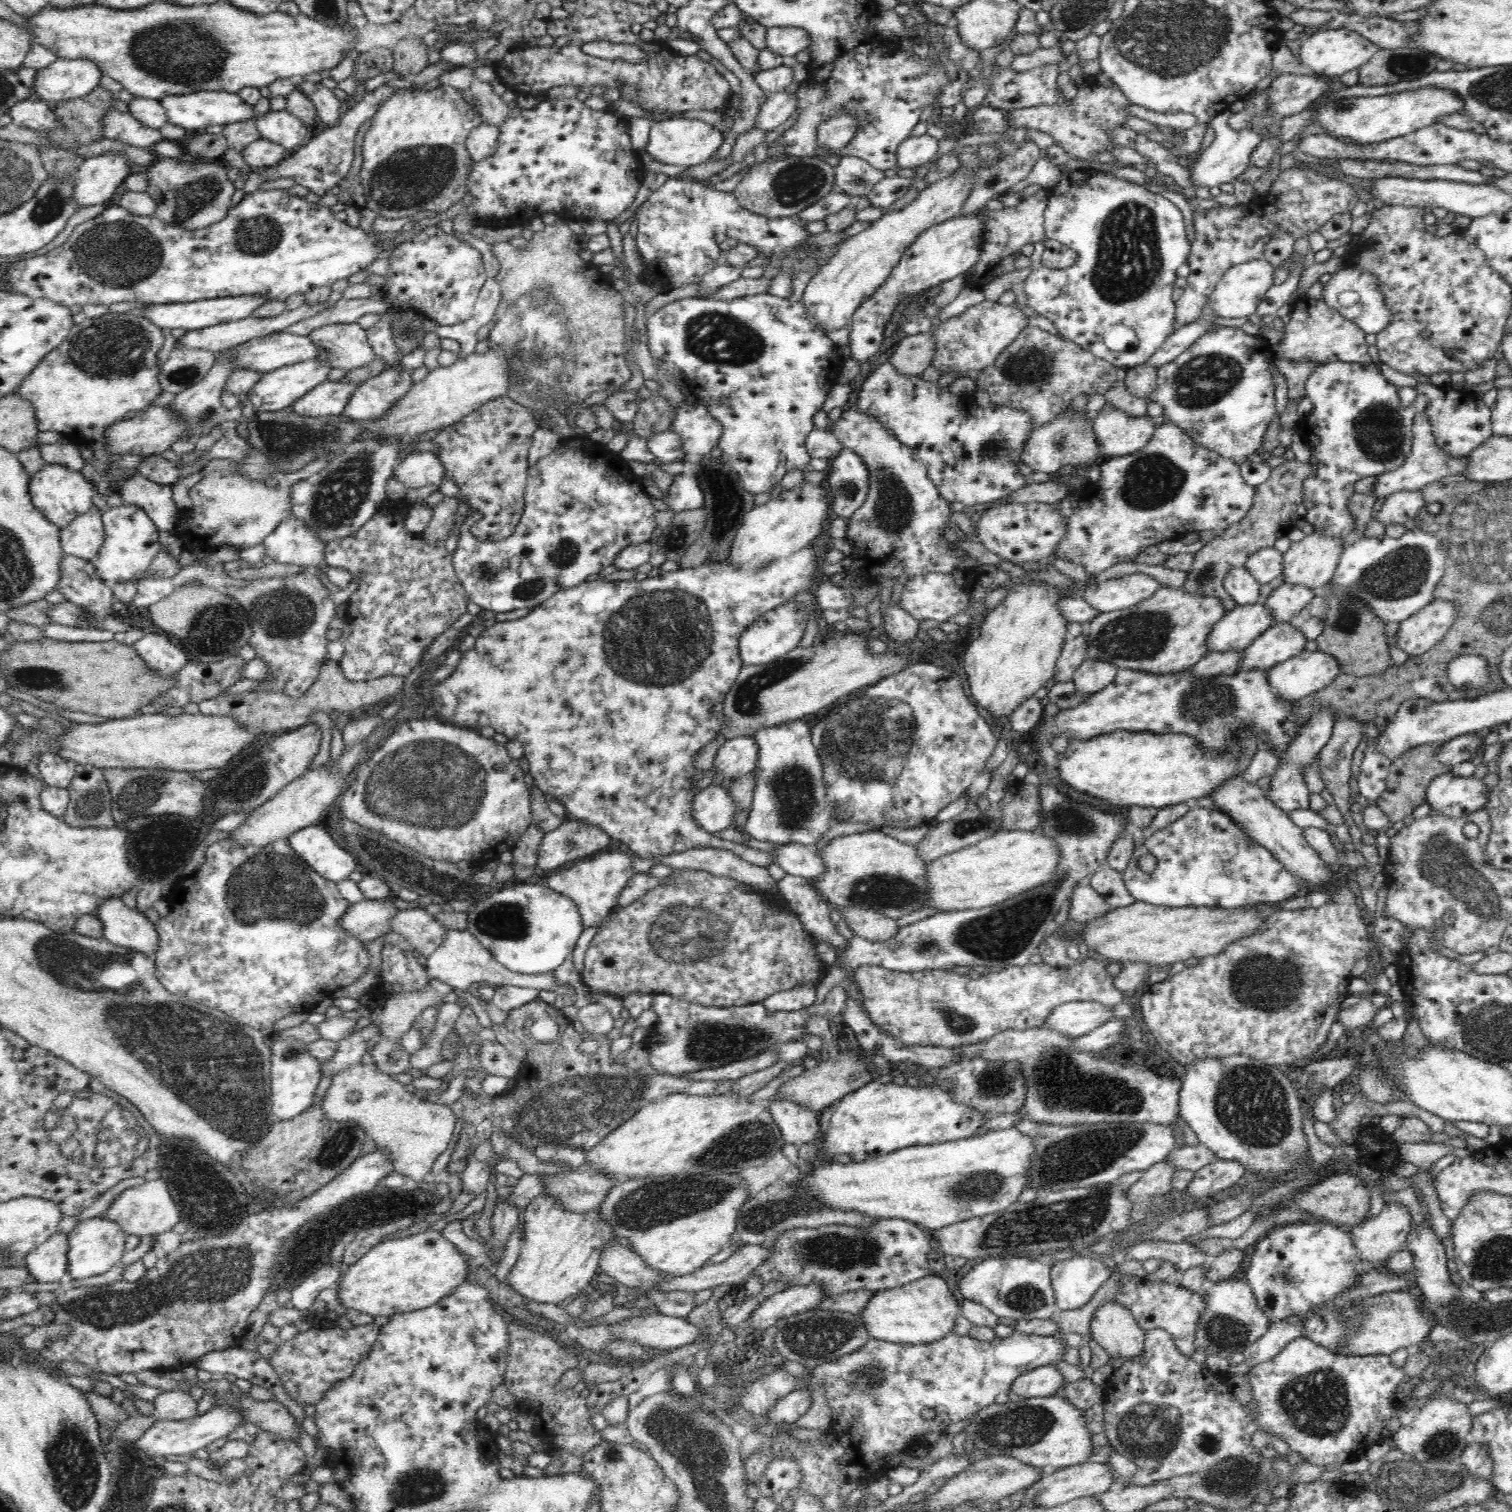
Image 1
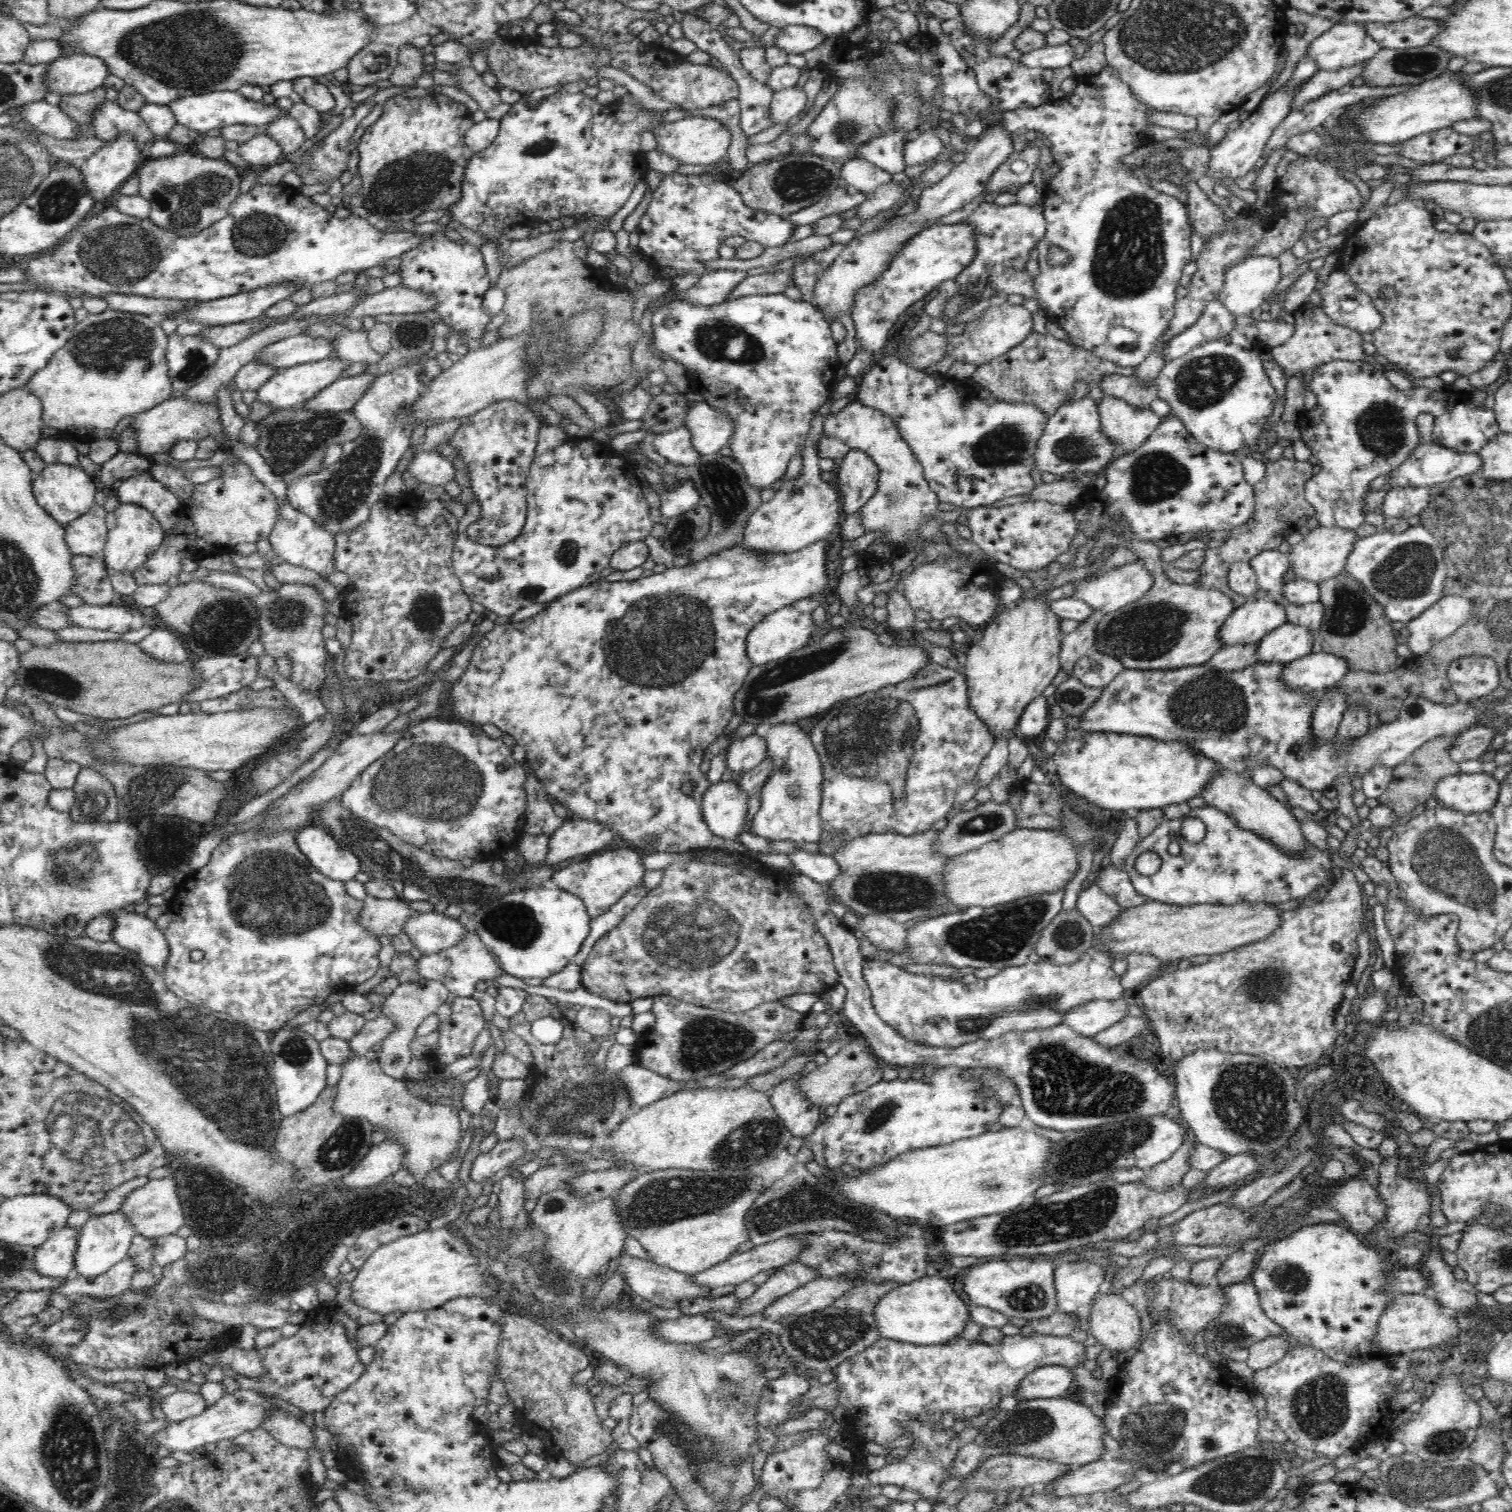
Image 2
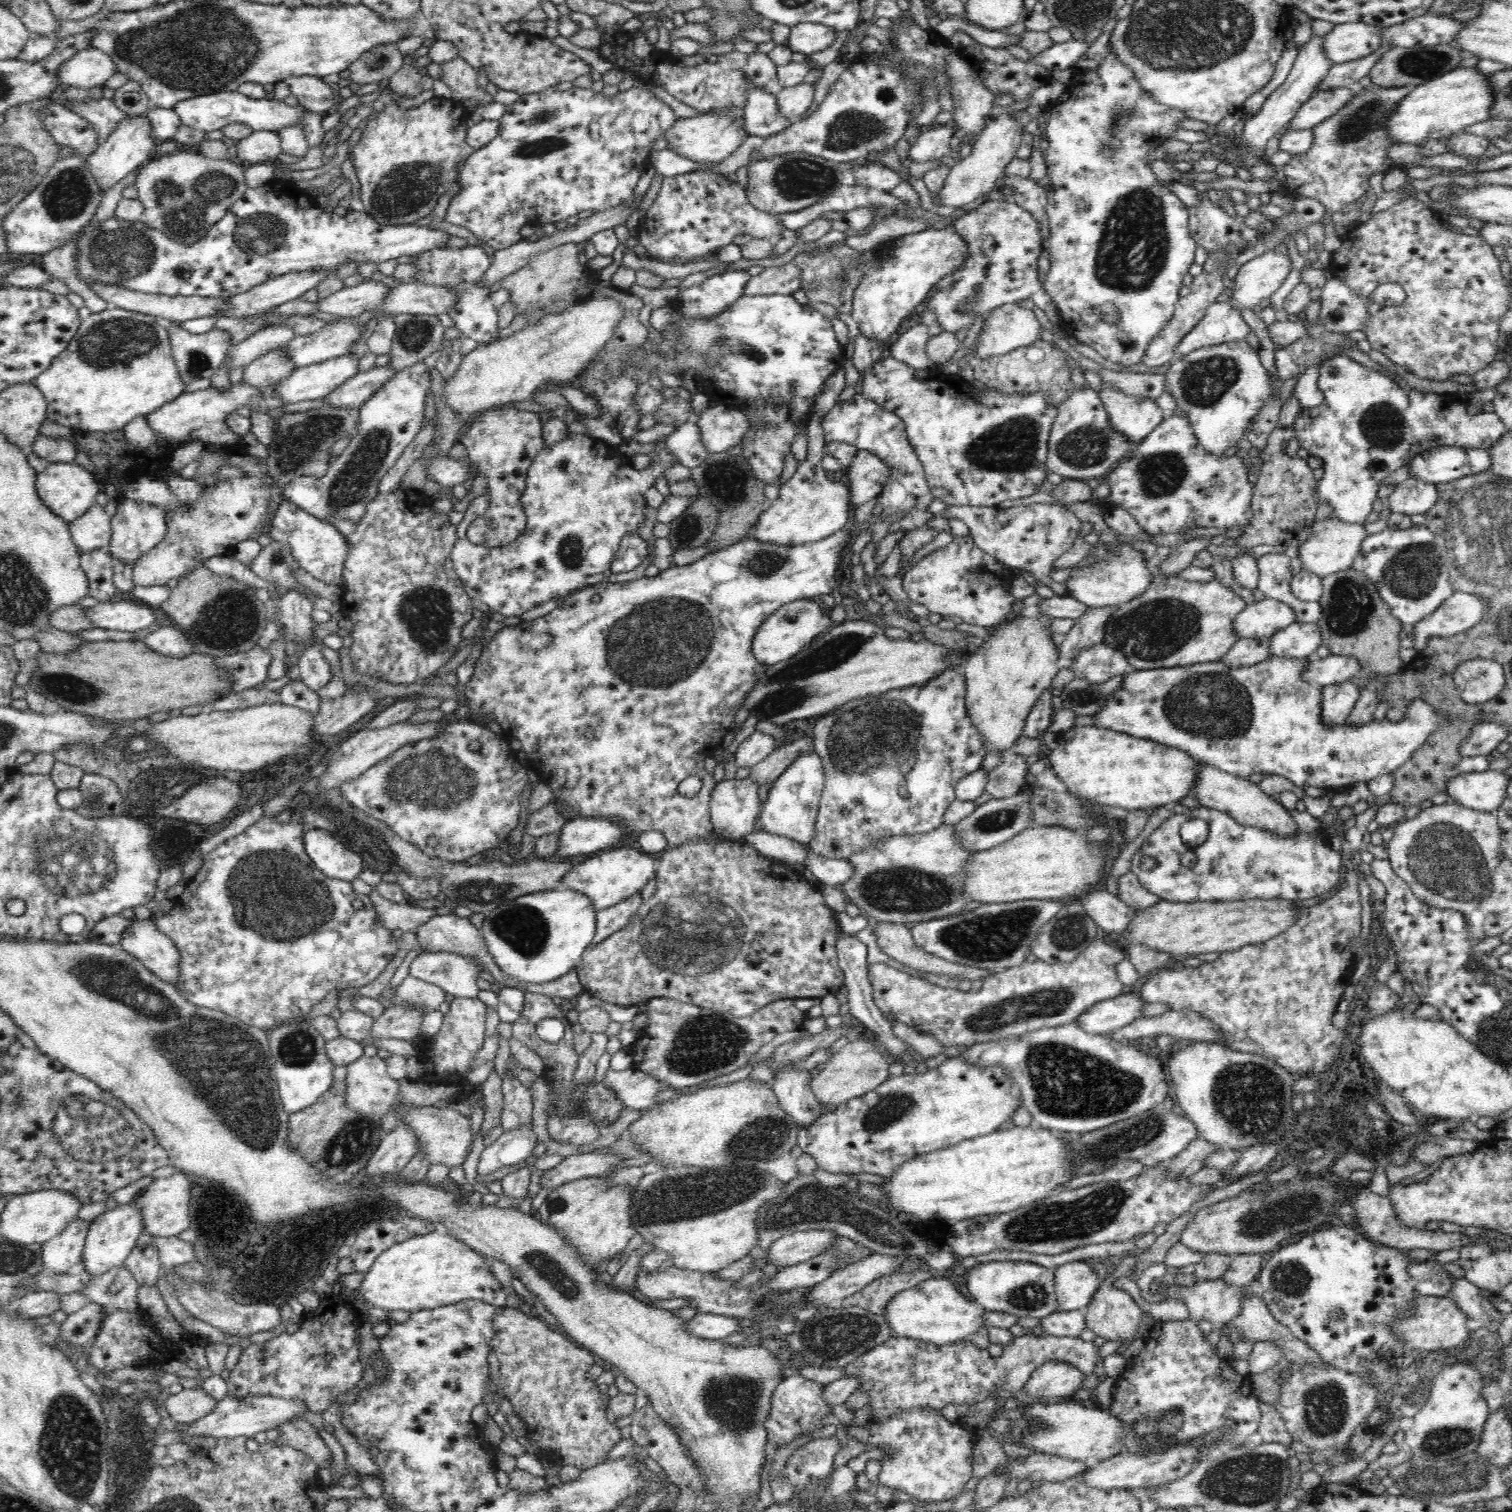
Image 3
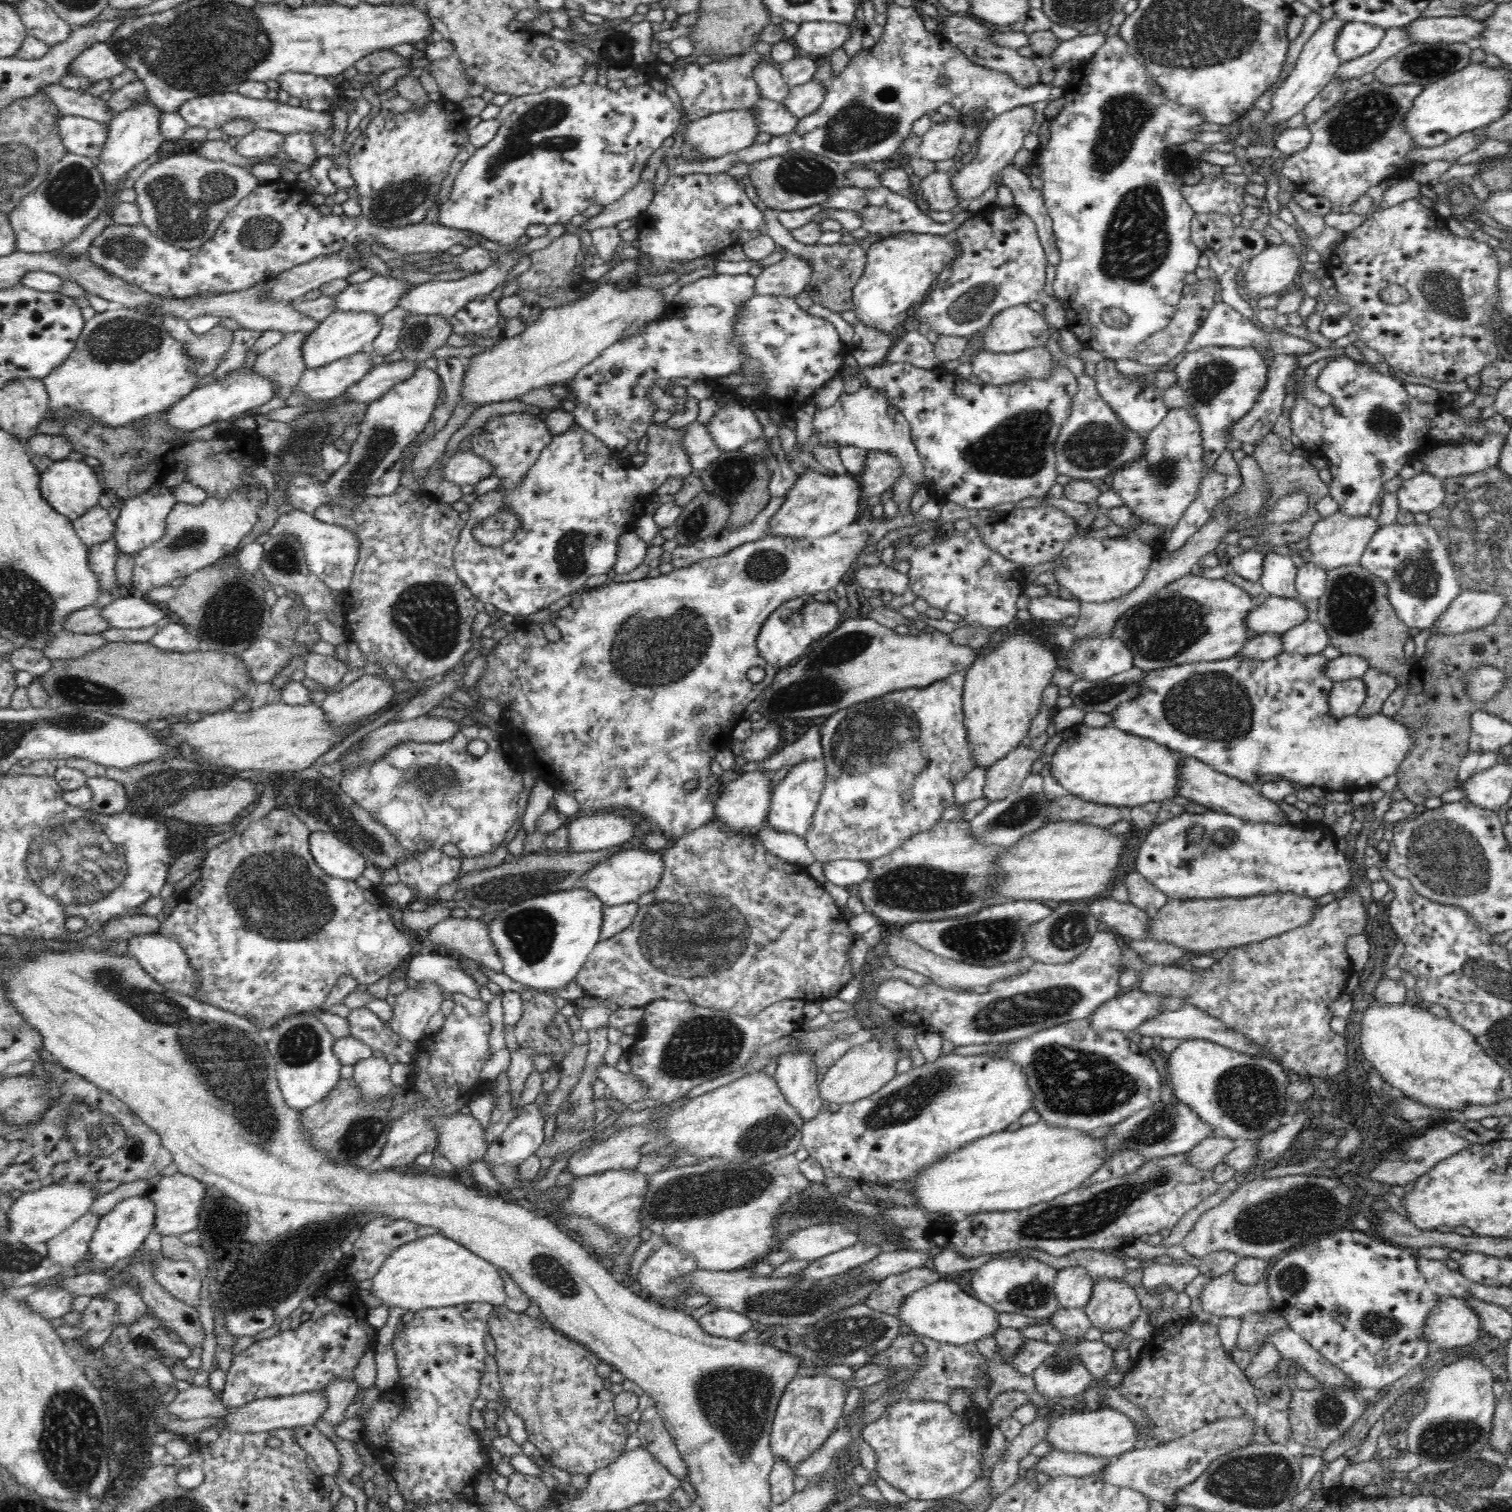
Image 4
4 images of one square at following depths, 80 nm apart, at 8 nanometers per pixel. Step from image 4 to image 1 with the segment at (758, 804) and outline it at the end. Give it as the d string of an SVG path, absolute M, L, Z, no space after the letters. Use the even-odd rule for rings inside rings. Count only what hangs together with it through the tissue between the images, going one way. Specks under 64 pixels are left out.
M708 785L694 795L692 817L708 833L736 828L736 805L722 785Z

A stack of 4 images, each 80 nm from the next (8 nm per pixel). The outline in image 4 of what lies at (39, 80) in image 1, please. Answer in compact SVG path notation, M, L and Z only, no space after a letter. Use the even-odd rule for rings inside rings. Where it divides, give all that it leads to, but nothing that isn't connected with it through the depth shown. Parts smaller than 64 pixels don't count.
M105 42L93 44L69 62L71 74L86 76L94 83L111 79L125 69L117 50L110 48Z

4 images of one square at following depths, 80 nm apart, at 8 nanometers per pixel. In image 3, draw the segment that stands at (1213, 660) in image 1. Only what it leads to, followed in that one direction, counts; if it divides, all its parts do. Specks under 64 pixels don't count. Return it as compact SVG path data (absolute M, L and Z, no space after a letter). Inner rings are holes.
M1268 636L1238 639L1220 661L1227 664L1230 668L1240 668L1240 666L1258 664L1258 662L1265 661L1272 657L1268 650L1269 644L1270 637Z

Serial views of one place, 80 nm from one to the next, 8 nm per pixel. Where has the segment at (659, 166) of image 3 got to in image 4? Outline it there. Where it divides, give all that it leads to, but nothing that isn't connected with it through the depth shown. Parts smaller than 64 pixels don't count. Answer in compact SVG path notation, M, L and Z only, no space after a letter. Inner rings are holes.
M892 3L888 10L887 10L887 22L885 24L885 31L883 35L879 38L878 42L872 47L870 50L862 49L858 51L849 61L847 67L837 76L834 77L830 82L827 83L828 90L822 104L814 111L812 114L808 116L803 116L802 118L798 119L798 126L790 132L790 134L782 134L782 135L774 135L768 142L762 144L752 144L748 148L744 150L740 150L738 152L732 152L732 154L726 154L724 156L720 156L720 158L715 159L706 159L705 161L686 161L686 159L680 156L671 156L666 155L663 160L665 160L666 166L668 167L670 175L678 175L684 176L685 174L694 174L694 173L704 173L704 174L720 174L726 172L731 166L734 166L738 162L746 162L746 164L751 165L754 162L758 162L758 160L764 160L766 158L772 158L773 156L782 156L786 154L788 151L792 150L806 150L808 152L812 152L814 154L818 154L820 156L824 156L829 158L830 160L834 160L841 165L848 165L853 162L880 162L886 158L890 158L896 152L899 152L899 148L901 143L908 135L912 132L913 123L920 119L921 116L924 114L928 114L935 110L942 104L946 104L946 102L950 103L956 110L959 110L961 114L966 113L973 113L978 109L984 110L992 110L996 115L1002 114L1003 112L1012 110L1014 108L1018 108L1020 106L1029 105L1035 102L1050 102L1051 100L1056 100L1056 98L1062 98L1065 96L1065 87L1061 86L1054 86L1054 84L1044 84L1038 83L1034 84L1034 86L1030 86L1030 88L1024 88L1023 86L1018 86L1014 84L1013 78L1006 72L998 72L997 70L992 70L991 68L986 68L984 66L978 66L974 64L957 46L954 46L950 41L947 40L946 36L942 36L941 34L936 34L932 32L928 32L924 27L923 19L921 17L921 11L918 9L917 6L910 6L910 7L902 7L899 6L897 3ZM940 76L945 76L947 81L940 85Z

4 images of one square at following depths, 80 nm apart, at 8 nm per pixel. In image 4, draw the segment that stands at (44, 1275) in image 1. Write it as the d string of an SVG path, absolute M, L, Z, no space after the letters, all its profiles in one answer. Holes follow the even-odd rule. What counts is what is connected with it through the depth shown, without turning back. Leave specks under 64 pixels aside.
M90 1211L58 1236L47 1240L49 1259L58 1266L72 1267L87 1256L89 1242L96 1232L100 1216Z

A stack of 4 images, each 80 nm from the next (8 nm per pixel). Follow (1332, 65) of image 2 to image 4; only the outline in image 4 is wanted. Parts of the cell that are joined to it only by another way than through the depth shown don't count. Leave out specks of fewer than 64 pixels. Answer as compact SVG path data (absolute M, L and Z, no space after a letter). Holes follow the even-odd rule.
M1347 22L1338 31L1335 49L1342 63L1367 55L1379 46L1386 29L1364 22Z

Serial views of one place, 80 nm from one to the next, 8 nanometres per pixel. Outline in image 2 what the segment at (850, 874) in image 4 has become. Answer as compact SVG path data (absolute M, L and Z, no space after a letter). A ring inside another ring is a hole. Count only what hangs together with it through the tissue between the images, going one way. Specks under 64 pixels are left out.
M794 850L787 856L790 863L794 865L794 869L800 871L800 875L809 877L825 886L840 874L840 867L832 856L806 852L806 850Z

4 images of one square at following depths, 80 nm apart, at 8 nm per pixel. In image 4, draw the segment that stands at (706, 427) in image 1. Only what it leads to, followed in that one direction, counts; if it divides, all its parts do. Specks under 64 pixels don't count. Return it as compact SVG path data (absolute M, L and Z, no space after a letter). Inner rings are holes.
M736 400L720 407L706 425L716 446L724 451L738 451L747 442L764 436L751 408Z

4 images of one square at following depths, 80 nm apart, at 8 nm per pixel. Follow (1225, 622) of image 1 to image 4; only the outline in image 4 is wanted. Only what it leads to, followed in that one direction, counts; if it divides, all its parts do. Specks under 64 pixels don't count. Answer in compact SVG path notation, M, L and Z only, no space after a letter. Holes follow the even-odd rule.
M1268 596L1260 606L1254 606L1246 615L1248 632L1260 635L1268 632L1282 634L1293 626L1310 618L1310 611L1304 603L1294 598Z

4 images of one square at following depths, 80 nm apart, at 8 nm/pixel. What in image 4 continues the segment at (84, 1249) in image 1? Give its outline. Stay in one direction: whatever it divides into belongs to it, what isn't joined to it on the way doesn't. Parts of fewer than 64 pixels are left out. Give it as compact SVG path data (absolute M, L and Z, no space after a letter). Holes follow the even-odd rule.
M146 1193L143 1196L124 1199L117 1203L110 1212L100 1216L96 1232L89 1242L89 1252L86 1256L97 1264L97 1271L112 1268L116 1262L133 1254L144 1242L144 1239L155 1230L155 1212L156 1207Z

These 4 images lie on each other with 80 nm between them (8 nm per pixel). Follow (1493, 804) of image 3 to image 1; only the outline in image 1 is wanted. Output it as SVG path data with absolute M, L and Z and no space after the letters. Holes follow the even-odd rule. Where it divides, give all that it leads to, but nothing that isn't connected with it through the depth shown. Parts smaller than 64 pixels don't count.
M1450 771L1432 779L1425 793L1432 812L1444 817L1462 817L1482 810L1489 797L1482 779L1460 777Z

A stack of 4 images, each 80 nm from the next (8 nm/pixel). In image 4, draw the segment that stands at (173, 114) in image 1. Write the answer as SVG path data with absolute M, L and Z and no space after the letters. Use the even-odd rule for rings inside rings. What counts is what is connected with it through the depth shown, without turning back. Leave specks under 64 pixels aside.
M238 91L196 97L181 104L178 111L188 127L206 128L208 131L220 129L226 122L234 118L248 118L248 120L254 121L256 129L275 131L283 135L294 132L325 133L328 129L334 130L331 111L316 112L300 105L292 106L287 102L280 103L278 100L248 98L248 96L242 96Z

